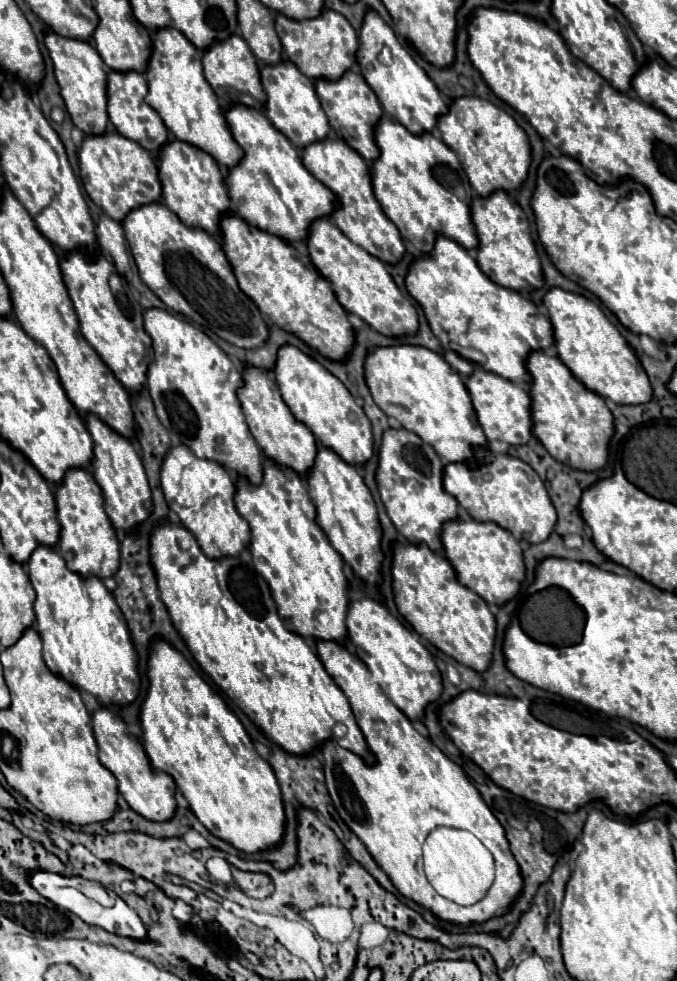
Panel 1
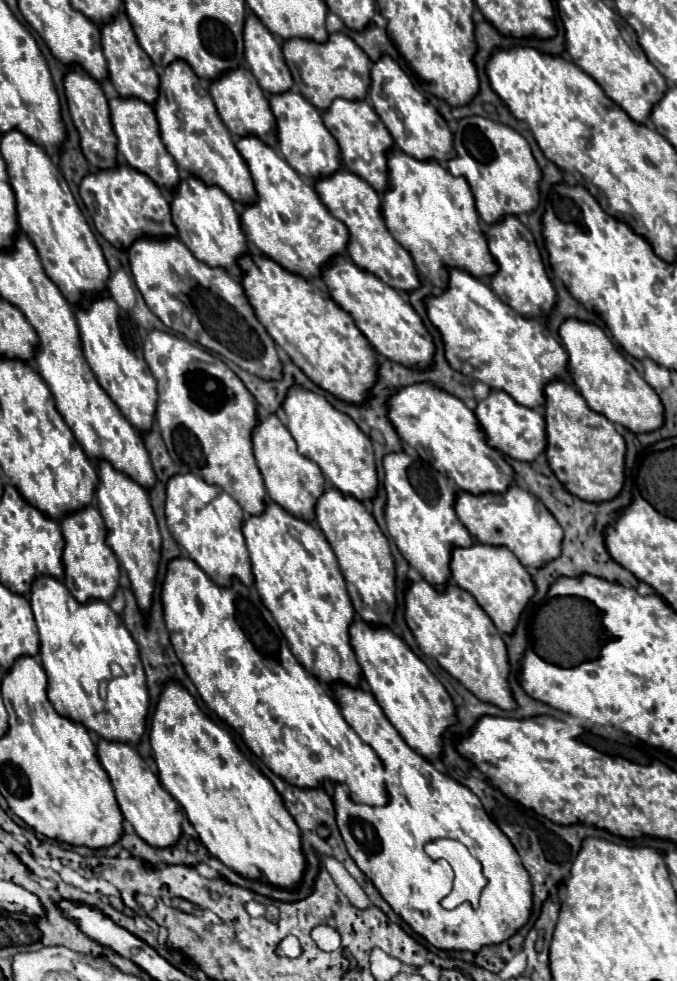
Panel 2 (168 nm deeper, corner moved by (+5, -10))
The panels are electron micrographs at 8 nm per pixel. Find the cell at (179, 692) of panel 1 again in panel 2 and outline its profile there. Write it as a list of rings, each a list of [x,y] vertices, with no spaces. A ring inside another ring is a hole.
[[[168,683],[160,693],[158,705],[150,725],[152,757],[158,765],[160,783],[182,805],[186,817],[194,825],[204,847],[220,859],[224,865],[248,879],[260,879],[274,887],[294,889],[304,871],[304,855],[300,849],[300,831],[290,813],[286,811],[278,791],[270,779],[264,777],[238,749],[232,735],[216,725],[196,703],[196,699],[180,687],[180,683]]]

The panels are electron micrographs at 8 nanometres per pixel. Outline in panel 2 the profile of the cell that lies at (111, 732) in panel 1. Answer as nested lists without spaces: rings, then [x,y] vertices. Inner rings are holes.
[[[100,739],[98,741],[98,759],[112,781],[112,787],[114,787],[114,793],[116,793],[124,819],[132,823],[134,831],[152,847],[168,847],[168,845],[176,843],[176,839],[182,833],[182,819],[184,819],[182,807],[162,787],[158,777],[142,761],[142,757],[136,753],[136,749],[128,743]]]

